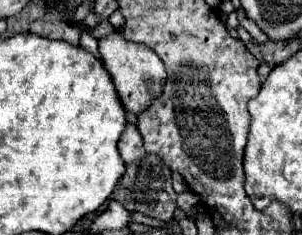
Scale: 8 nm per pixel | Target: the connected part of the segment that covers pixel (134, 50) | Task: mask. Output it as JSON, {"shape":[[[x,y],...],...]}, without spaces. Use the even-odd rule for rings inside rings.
{"shape":[[[113,32],[109,36],[101,36],[99,38],[99,52],[103,56],[103,64],[105,64],[107,72],[113,78],[113,84],[119,92],[119,98],[121,98],[125,110],[129,110],[133,114],[141,114],[143,110],[147,110],[149,102],[161,94],[165,78],[167,78],[165,64],[161,62],[161,58],[153,50],[149,50],[147,46],[125,40],[119,32]]]}

